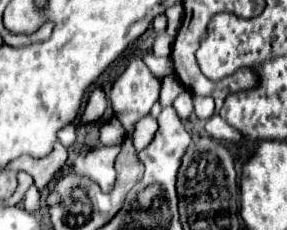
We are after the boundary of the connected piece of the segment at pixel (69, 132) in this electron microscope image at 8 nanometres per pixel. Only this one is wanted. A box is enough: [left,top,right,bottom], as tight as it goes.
[57,125,76,148]

